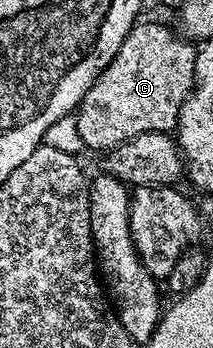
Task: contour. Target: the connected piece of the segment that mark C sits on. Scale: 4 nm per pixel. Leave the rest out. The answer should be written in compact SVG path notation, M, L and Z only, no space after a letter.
M139 20L120 43L120 51L88 87L76 110L83 146L109 151L148 131L170 133L177 126L182 105L194 90L195 46L173 28Z

